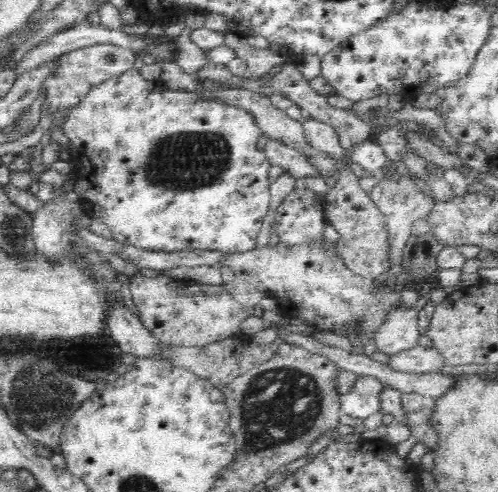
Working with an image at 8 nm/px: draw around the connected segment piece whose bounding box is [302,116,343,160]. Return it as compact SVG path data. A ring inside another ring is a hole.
M307 116L302 119L302 123L304 134L310 144L322 151L326 151L328 155L334 158L343 159L343 148L338 133L336 133L332 125Z

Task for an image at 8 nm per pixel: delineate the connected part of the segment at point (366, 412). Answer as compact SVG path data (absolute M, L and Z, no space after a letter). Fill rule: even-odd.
M357 375L350 392L340 399L341 414L366 419L380 412L382 392L387 384L370 375Z

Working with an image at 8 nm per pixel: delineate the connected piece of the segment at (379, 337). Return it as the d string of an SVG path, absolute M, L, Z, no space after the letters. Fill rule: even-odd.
M407 305L396 308L374 336L377 349L390 357L404 350L416 348L421 335L417 314L418 311Z

